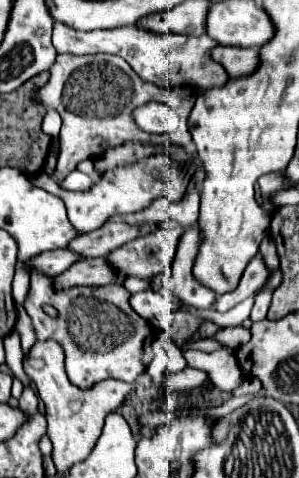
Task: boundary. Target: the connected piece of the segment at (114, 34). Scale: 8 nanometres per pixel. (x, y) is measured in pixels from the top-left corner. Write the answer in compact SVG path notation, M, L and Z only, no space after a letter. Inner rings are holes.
M54 23L52 43L58 53L72 53L72 55L96 55L108 53L126 59L126 63L134 69L134 73L142 81L150 81L164 89L174 89L180 85L200 87L200 89L214 89L224 87L230 75L226 69L210 57L210 51L218 45L212 37L200 35L180 35L180 33L152 33L142 27L120 27L108 31L76 31L68 25Z

